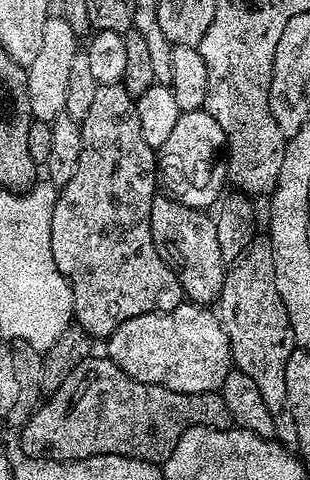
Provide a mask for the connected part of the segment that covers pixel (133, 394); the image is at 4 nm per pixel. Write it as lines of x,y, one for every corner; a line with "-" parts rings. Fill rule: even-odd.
91,355
86,360
80,362
75,370
68,375
68,379
56,392
58,402
43,400
41,404
35,408
30,414
26,424
21,426
22,433
22,449
27,458
41,459
44,461
79,461
80,459
88,459
96,455
124,455
132,459
140,459
141,461
153,461
155,463
164,463
168,459
168,455
172,455
172,451
176,447
176,443
180,439
180,435
184,435
184,431
188,431
197,425
207,425
209,429
228,429
231,428
232,422
230,412
224,403
221,392
217,393
181,393
180,391
172,391
168,387
160,387
159,385
149,385
148,383
140,383
136,379
132,379
127,373
109,357
105,355

